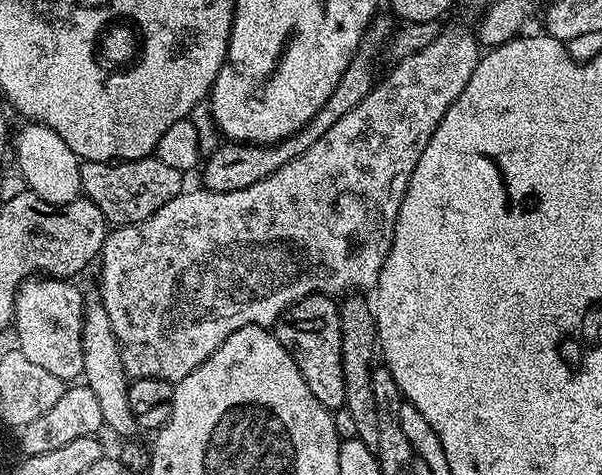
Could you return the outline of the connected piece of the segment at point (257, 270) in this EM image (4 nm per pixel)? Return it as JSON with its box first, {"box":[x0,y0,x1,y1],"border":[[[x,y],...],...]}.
{"box":[98,28,482,383],"border":[[[445,28],[429,45],[406,58],[397,60],[392,74],[385,81],[383,78],[376,88],[370,91],[370,95],[366,95],[366,99],[362,99],[362,103],[354,107],[354,111],[346,111],[346,115],[342,115],[342,119],[338,119],[338,123],[334,123],[334,127],[330,127],[330,131],[326,131],[326,135],[322,135],[322,139],[318,139],[314,147],[302,151],[302,155],[290,159],[290,163],[278,167],[278,171],[266,175],[266,179],[229,193],[213,193],[211,189],[203,187],[197,187],[193,193],[181,191],[177,197],[170,199],[170,203],[158,207],[154,215],[133,225],[113,228],[108,238],[104,240],[104,250],[98,258],[98,266],[100,265],[98,300],[106,307],[106,315],[110,315],[110,327],[114,327],[114,335],[120,345],[124,372],[129,378],[153,377],[175,383],[198,368],[220,344],[230,339],[230,335],[234,335],[234,331],[238,331],[238,327],[275,326],[280,316],[293,303],[309,297],[312,293],[344,295],[349,291],[375,290],[382,267],[386,263],[386,255],[390,255],[398,211],[402,207],[402,199],[406,195],[410,175],[422,151],[426,151],[426,143],[430,143],[430,135],[434,135],[438,123],[442,123],[442,115],[446,115],[450,103],[454,103],[454,99],[462,95],[462,87],[470,83],[470,75],[474,75],[474,67],[478,67],[481,56],[482,46],[475,32],[468,30],[467,33],[464,29]]]}

